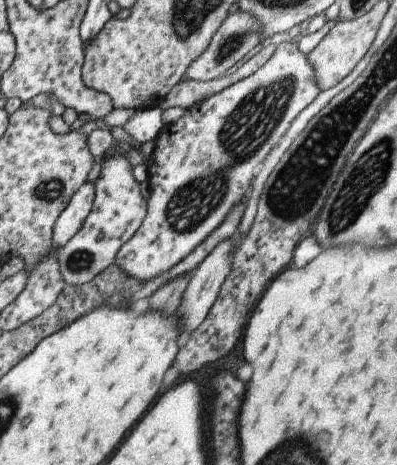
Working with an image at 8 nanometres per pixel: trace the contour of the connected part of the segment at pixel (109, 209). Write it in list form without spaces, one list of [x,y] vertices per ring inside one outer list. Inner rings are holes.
[[[125,141],[116,142],[109,152],[103,154],[100,175],[93,182],[95,199],[90,214],[82,228],[63,247],[57,249],[60,272],[67,285],[90,282],[114,263],[120,248],[136,234],[147,215],[147,200],[142,197],[140,183],[132,176],[133,166],[124,155],[131,146]]]

